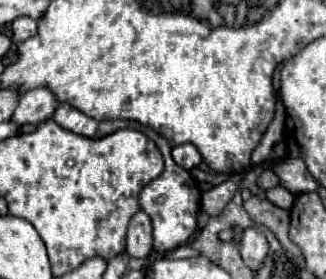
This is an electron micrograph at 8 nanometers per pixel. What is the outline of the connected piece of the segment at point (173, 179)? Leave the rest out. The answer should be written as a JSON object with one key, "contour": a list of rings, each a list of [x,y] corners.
{"contour":[[[114,120],[112,122],[112,132],[118,128],[134,128],[144,132],[148,138],[152,138],[158,146],[158,150],[164,156],[166,162],[166,170],[162,172],[162,176],[158,176],[156,180],[152,180],[142,192],[140,192],[140,206],[142,210],[152,218],[152,228],[154,228],[154,250],[158,254],[168,254],[174,248],[182,246],[186,242],[186,236],[192,236],[193,224],[196,224],[196,216],[200,210],[200,190],[196,188],[196,184],[192,180],[186,180],[186,172],[182,166],[178,166],[172,156],[170,150],[172,146],[168,144],[166,138],[162,138],[158,132],[154,132],[152,128],[146,128],[138,122],[126,122],[126,120]]]}

